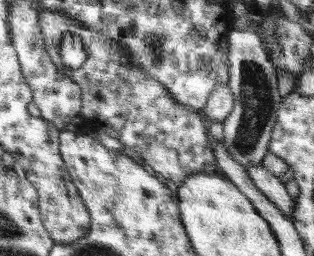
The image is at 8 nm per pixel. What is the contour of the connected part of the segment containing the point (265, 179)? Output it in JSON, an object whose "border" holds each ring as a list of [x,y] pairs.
{"border":[[[263,164],[247,168],[247,174],[253,184],[273,203],[281,212],[293,219],[295,200],[287,193],[286,185],[278,176],[271,174]]]}

